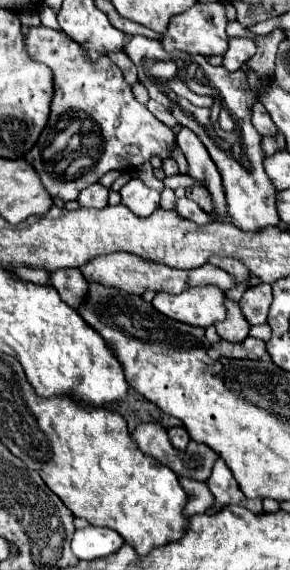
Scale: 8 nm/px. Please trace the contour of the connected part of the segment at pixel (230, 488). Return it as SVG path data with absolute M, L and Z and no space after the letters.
M218 459L214 463L214 469L212 469L212 475L206 479L212 495L214 495L214 505L208 513L218 513L222 507L226 505L244 505L248 507L250 511L254 513L262 513L262 499L248 499L236 479L232 477L232 471L226 467L226 463L222 459Z

